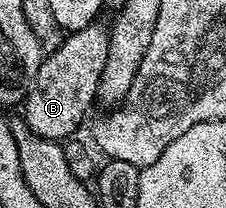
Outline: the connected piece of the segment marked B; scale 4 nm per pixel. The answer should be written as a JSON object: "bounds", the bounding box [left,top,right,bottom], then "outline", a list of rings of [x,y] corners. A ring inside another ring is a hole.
{"bounds":[22,23,109,142],"outline":[[[93,23],[76,33],[68,33],[61,45],[41,60],[38,75],[22,102],[22,120],[34,135],[63,142],[75,134],[72,132],[83,123],[88,108],[97,104],[96,92],[102,67],[106,67],[109,31],[107,24],[100,24]]]}

